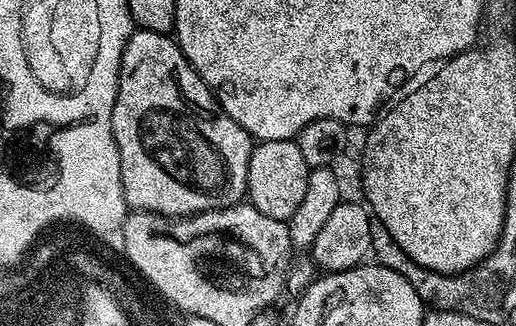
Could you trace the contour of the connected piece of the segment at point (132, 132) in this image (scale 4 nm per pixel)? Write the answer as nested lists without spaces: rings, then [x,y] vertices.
[[[133,31],[132,36],[126,42],[124,53],[120,59],[120,81],[118,82],[118,94],[112,111],[112,133],[114,142],[118,146],[118,158],[120,159],[120,173],[122,174],[122,190],[124,200],[129,209],[137,212],[151,212],[160,218],[192,218],[202,212],[215,212],[218,208],[230,208],[234,204],[241,203],[245,199],[248,183],[246,174],[250,166],[250,154],[254,147],[254,137],[234,118],[230,118],[225,112],[220,111],[220,104],[208,84],[190,66],[186,54],[182,54],[180,45],[171,35],[162,32]]]

